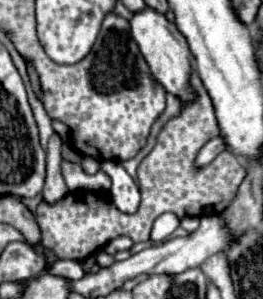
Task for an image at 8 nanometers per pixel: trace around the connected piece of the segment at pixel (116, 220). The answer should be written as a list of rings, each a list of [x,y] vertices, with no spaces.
[[[194,68],[190,74],[190,88],[194,90],[194,100],[182,102],[180,112],[164,124],[156,138],[156,146],[138,166],[142,194],[138,210],[134,214],[120,212],[116,204],[106,198],[106,194],[94,190],[70,192],[52,206],[42,202],[36,210],[36,224],[42,232],[38,244],[42,248],[52,250],[58,258],[86,260],[118,236],[130,236],[134,242],[148,242],[152,224],[160,214],[172,212],[182,220],[184,216],[192,214],[216,216],[226,210],[226,206],[236,196],[242,178],[246,176],[244,160],[232,152],[222,152],[208,166],[196,166],[200,148],[210,138],[216,138],[220,134],[220,128],[214,114],[214,104]]]

